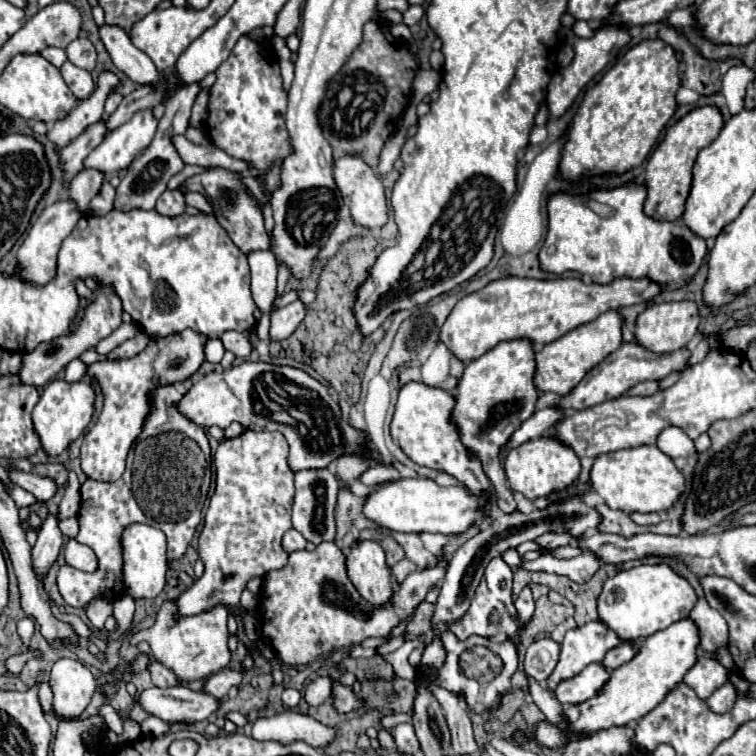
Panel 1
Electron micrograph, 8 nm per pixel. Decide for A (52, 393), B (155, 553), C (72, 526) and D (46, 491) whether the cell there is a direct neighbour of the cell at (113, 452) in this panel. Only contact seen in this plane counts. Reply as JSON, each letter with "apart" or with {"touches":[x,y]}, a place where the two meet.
{"A":{"touches":[91,423]},"B":"apart","C":"apart","D":"apart"}

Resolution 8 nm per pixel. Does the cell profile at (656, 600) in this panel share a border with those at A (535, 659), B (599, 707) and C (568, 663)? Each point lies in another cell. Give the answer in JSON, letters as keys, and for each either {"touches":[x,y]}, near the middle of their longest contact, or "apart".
{"A":"apart","B":{"touches":[664,628]},"C":{"touches":[611,629]}}

